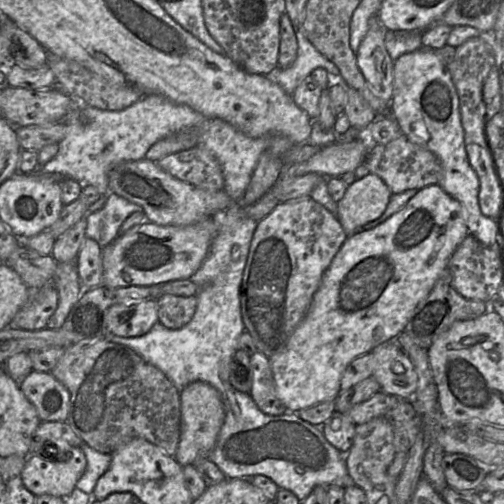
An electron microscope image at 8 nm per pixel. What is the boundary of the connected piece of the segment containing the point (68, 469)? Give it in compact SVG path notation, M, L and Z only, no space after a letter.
M51 448L55 458L31 454L21 472L24 487L35 497L51 495L65 499L76 488L86 470L87 461L81 448L72 449L69 459L59 457L60 450Z

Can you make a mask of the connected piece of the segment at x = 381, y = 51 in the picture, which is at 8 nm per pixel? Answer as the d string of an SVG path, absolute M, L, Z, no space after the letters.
M377 15L370 19L369 29L356 52L356 61L374 94L390 103L394 61L385 47L385 31Z

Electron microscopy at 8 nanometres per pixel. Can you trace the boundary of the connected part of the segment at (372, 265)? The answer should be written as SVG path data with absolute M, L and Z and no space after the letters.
M439 185L417 192L408 203L383 223L348 236L333 258L313 296L309 310L284 348L269 361L277 398L289 412L297 412L322 402L335 401L346 367L353 359L376 346L396 339L411 319L418 304L435 286L449 260L469 235L466 215L460 202Z

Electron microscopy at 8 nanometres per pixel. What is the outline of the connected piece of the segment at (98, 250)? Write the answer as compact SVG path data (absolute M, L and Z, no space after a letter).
M86 237L75 259L81 284L86 289L98 287L102 283L102 248L93 239Z

